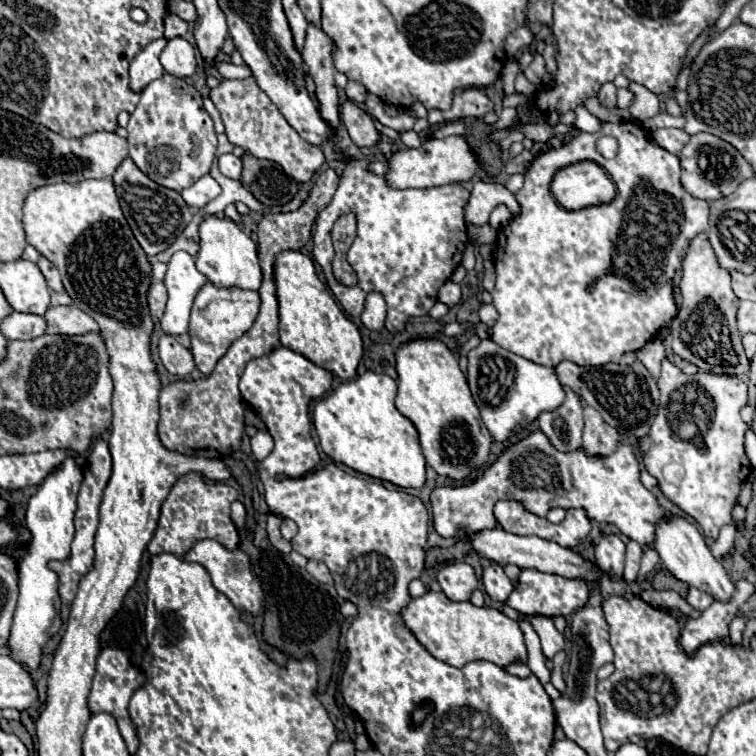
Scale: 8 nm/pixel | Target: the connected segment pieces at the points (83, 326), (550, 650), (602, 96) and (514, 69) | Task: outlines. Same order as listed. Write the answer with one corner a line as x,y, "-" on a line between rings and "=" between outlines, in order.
58,305
50,307
44,315
46,319
46,333
60,333
60,335
84,335
88,331
96,331
96,321
86,315
82,309
74,305
=
528,617
528,619
542,641
542,651
546,659
554,659
554,655
564,649
564,637
556,631
550,617
=
604,83
598,91
598,101
604,105
604,107
614,107
616,105
616,87
614,83
=
512,59
510,63
506,63
504,65
504,69
502,69
502,81
504,81
504,91
506,91
506,95
512,95
514,93
514,79
516,79
516,75
520,73
520,61
518,59

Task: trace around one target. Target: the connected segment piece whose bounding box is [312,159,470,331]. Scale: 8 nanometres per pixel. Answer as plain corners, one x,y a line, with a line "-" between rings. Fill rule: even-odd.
366,159
348,161
332,201
328,203
328,207
324,211
320,211
320,215
316,219
316,233
312,237
314,239
314,249
312,249
314,259
320,263
324,275
326,275
326,283
332,289
332,293
336,295
336,299
342,303
344,311
350,317
360,317
360,313
364,309
364,299
370,293
370,285
372,285
374,291
380,291
386,297
386,303
388,303
386,329
388,331
402,329
404,323
408,321
408,317
428,315
428,311
436,303
438,289
450,279
452,271
460,265
462,253
466,249
468,235
466,235
464,207
468,203
468,195
470,195
468,189
462,187
460,183
442,185
442,187
430,187
430,189
392,189
386,183
384,175
376,175
376,173
372,173
368,169
-
346,213
354,213
356,221
358,221
358,235
356,235
352,247
346,253
348,263
352,265
352,269
358,273
358,279
360,279
356,287
342,287
332,275
334,247
332,247
330,231
332,231
334,221
340,215
346,215

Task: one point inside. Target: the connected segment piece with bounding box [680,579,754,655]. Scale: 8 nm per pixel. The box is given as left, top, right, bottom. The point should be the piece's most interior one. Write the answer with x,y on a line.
713,625

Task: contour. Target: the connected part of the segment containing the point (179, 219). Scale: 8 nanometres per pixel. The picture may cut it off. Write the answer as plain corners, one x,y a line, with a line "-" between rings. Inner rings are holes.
126,159
114,173
114,185
116,185
116,193
120,197
120,207
122,213
136,237
136,241
140,243
140,247
144,249
144,253
148,257
158,255
160,251
170,247
170,239
172,243
176,241
176,237
184,231
184,227
192,221
192,207
186,205
186,201
180,197
178,191
166,189
162,185
156,185
152,179
148,179
136,165
132,159

